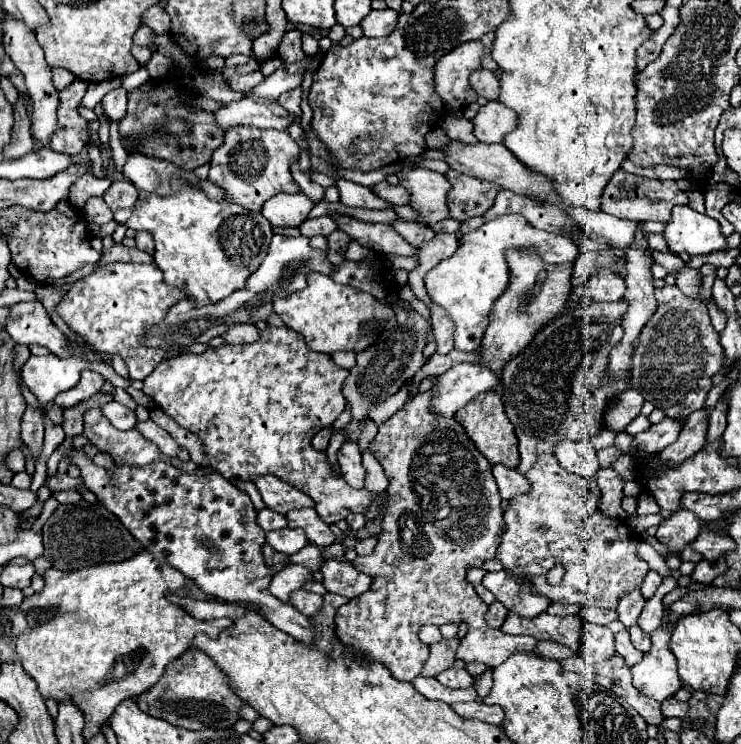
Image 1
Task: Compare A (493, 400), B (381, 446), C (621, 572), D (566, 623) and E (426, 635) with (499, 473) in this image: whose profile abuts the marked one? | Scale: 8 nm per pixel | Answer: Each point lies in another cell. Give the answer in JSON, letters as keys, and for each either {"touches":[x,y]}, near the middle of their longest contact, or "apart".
{"A":{"touches":[504,465]},"B":{"touches":[495,483]},"C":{"touches":[523,494]},"D":"apart","E":"apart"}

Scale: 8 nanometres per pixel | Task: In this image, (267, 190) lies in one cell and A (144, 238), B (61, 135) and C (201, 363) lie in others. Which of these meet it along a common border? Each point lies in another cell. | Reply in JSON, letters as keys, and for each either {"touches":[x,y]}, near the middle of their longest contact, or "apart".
{"A":"apart","B":"apart","C":"apart"}

